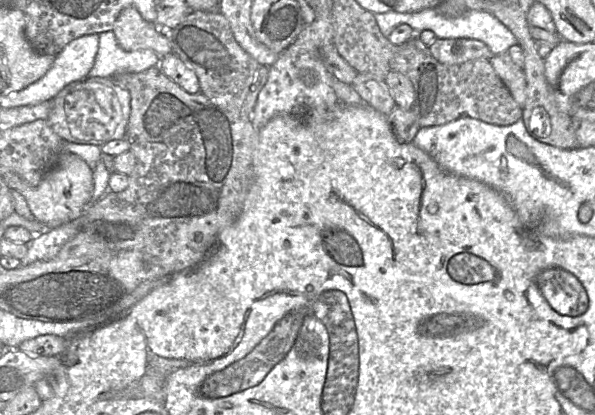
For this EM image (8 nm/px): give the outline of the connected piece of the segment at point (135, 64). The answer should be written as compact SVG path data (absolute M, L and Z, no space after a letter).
M112 31L98 34L99 47L87 77L112 77L138 73L160 65L160 57L150 49L123 50Z

